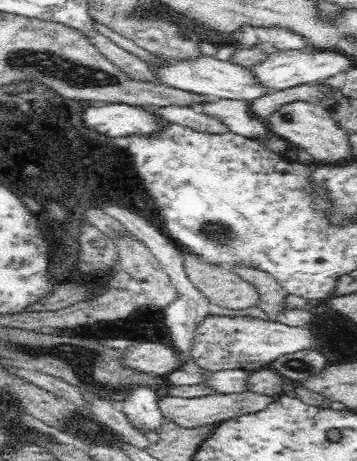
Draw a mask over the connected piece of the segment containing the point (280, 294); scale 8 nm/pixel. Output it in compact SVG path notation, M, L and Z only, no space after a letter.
M234 266L233 271L256 287L261 299L258 308L264 310L271 318L275 318L282 312L284 308L282 300L286 300L288 293L277 284L274 277L260 270L245 268L245 266Z

